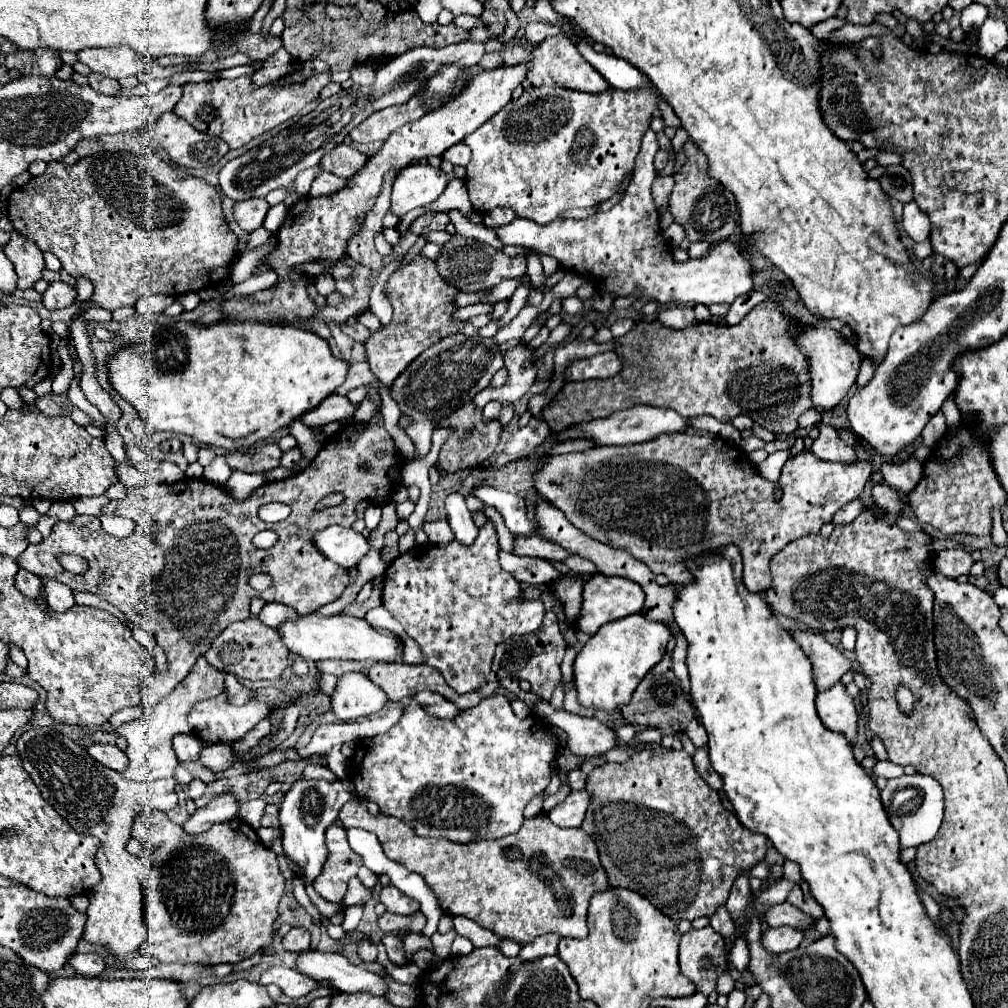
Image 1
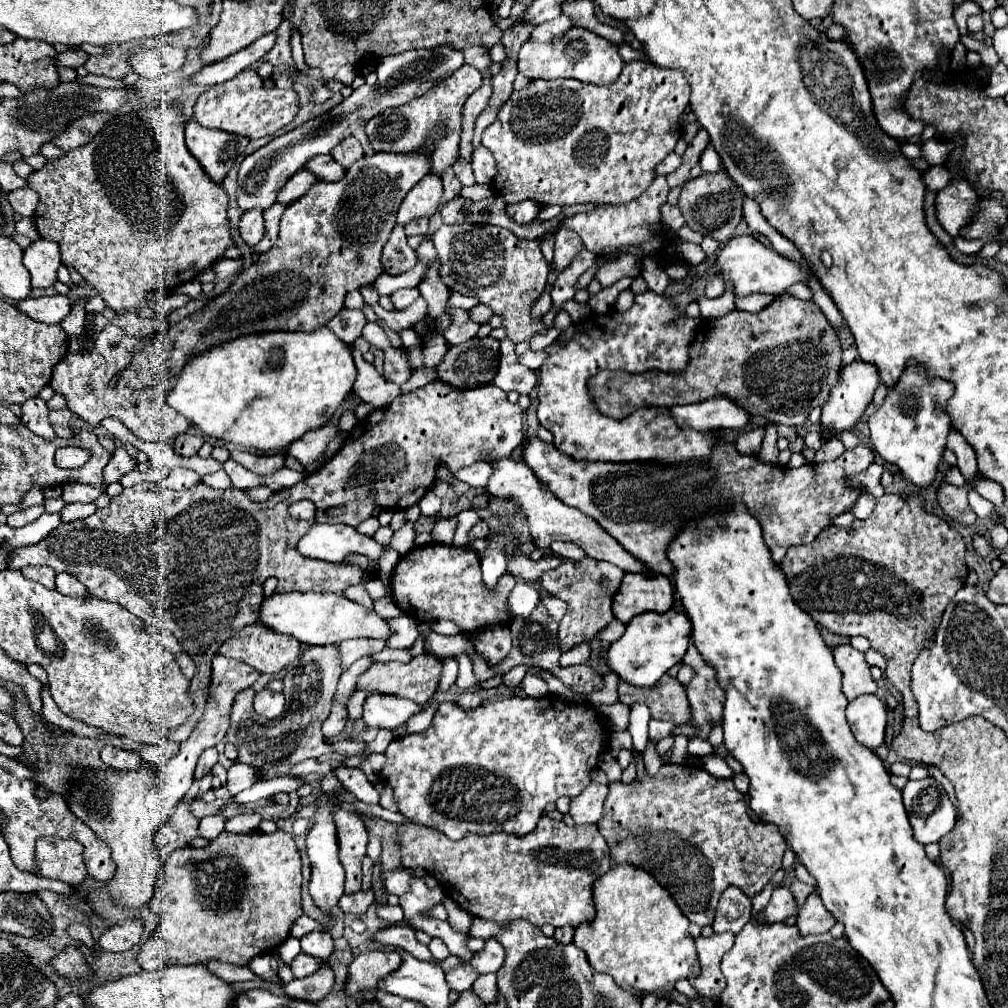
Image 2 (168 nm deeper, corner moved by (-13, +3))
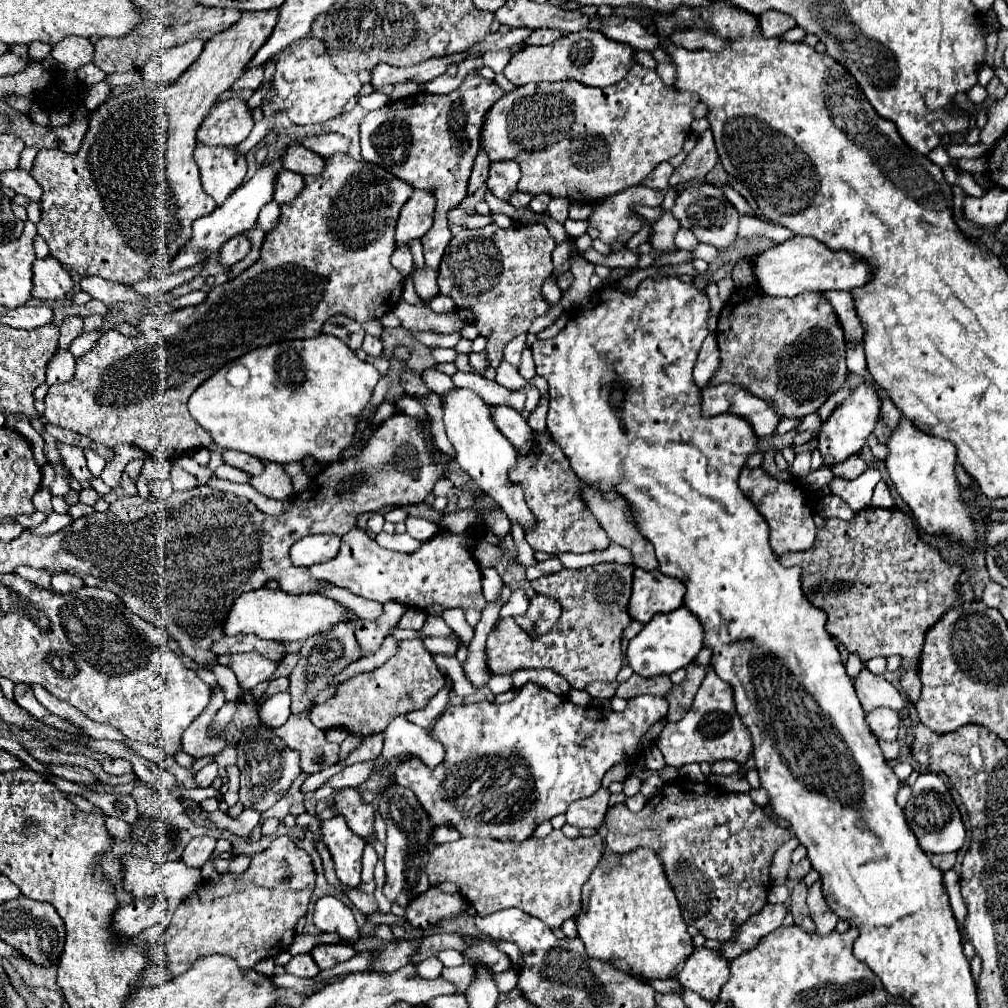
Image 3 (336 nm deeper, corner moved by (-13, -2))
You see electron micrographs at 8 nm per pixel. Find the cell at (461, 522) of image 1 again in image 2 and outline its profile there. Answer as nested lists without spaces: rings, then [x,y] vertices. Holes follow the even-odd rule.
[[[503,534],[489,536],[489,546],[483,552],[481,558],[481,570],[483,570],[483,582],[489,590],[495,590],[499,578],[507,572],[507,560],[503,554]]]

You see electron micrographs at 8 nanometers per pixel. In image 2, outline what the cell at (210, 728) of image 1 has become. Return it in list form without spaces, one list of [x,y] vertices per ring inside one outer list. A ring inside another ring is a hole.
[[[261,690],[255,696],[255,710],[263,718],[279,718],[283,714],[285,698],[281,692],[271,692],[271,690]]]

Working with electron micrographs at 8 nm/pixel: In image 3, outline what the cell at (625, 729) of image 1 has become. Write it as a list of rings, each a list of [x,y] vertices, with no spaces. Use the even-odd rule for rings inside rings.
[[[701,649],[695,661],[699,667],[707,669],[705,679],[695,695],[691,709],[677,723],[667,723],[657,739],[657,747],[665,757],[665,763],[671,767],[683,767],[687,763],[713,763],[719,759],[735,759],[743,763],[751,755],[751,739],[733,711],[733,691],[711,671],[711,651]]]

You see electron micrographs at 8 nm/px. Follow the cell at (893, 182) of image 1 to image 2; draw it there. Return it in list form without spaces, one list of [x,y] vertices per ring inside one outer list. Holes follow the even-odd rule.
[[[933,166],[923,174],[923,178],[929,190],[943,190],[949,182],[949,172],[945,170],[945,166]]]

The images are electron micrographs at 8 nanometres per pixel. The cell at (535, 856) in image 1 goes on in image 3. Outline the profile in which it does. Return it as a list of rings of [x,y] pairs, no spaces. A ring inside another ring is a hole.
[[[551,831],[543,839],[529,837],[523,843],[461,837],[455,843],[433,847],[427,861],[427,875],[431,883],[455,883],[461,897],[469,901],[479,915],[517,907],[539,917],[549,927],[561,927],[565,919],[577,917],[581,911],[581,887],[601,859],[603,841],[599,833],[567,839],[561,831]]]

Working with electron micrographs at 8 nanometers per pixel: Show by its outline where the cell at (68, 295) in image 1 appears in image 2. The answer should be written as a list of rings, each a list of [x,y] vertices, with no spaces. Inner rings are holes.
[[[43,296],[43,298],[25,298],[15,304],[17,310],[27,314],[29,318],[43,322],[43,324],[59,324],[69,312],[69,298],[67,296]]]

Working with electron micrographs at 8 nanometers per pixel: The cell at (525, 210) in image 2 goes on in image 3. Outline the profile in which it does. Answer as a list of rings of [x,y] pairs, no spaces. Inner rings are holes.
[[[535,195],[527,207],[529,207],[529,211],[533,211],[533,213],[543,213],[543,211],[547,209],[549,201],[551,201],[549,195]]]

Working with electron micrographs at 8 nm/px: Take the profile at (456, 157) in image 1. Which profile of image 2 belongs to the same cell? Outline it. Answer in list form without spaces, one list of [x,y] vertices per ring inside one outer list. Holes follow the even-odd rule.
[[[485,146],[473,150],[473,172],[477,182],[491,182],[497,176],[497,162]]]

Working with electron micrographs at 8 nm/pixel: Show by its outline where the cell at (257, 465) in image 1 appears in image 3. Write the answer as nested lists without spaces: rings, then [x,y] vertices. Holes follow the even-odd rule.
[[[223,451],[223,459],[227,465],[233,465],[249,475],[261,475],[265,465],[259,459],[253,459],[251,455],[245,455],[241,451]]]

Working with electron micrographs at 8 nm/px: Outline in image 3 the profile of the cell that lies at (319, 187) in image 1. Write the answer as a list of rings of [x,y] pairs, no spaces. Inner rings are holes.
[[[297,145],[293,147],[293,151],[289,151],[289,155],[285,155],[285,169],[295,171],[299,175],[317,177],[325,169],[325,159],[321,159],[317,153],[309,151],[307,147]]]

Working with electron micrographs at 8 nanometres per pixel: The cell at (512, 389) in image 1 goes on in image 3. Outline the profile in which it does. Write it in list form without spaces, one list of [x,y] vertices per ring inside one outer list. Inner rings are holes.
[[[503,359],[503,363],[501,363],[495,371],[497,371],[495,381],[497,381],[499,385],[503,385],[505,389],[511,389],[511,391],[523,391],[523,389],[527,387],[527,381],[519,375],[517,367],[511,365],[509,361]]]

